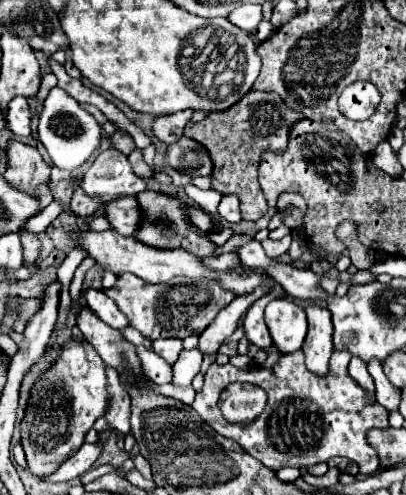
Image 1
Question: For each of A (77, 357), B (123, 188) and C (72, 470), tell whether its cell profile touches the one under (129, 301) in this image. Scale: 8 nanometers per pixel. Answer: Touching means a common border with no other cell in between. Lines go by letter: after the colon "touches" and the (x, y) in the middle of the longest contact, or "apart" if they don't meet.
A: apart
B: apart
C: apart

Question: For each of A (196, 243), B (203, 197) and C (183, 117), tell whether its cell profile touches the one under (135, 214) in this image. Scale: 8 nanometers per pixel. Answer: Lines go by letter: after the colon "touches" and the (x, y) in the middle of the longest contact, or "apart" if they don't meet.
A: touches (142, 215)
B: apart
C: apart

